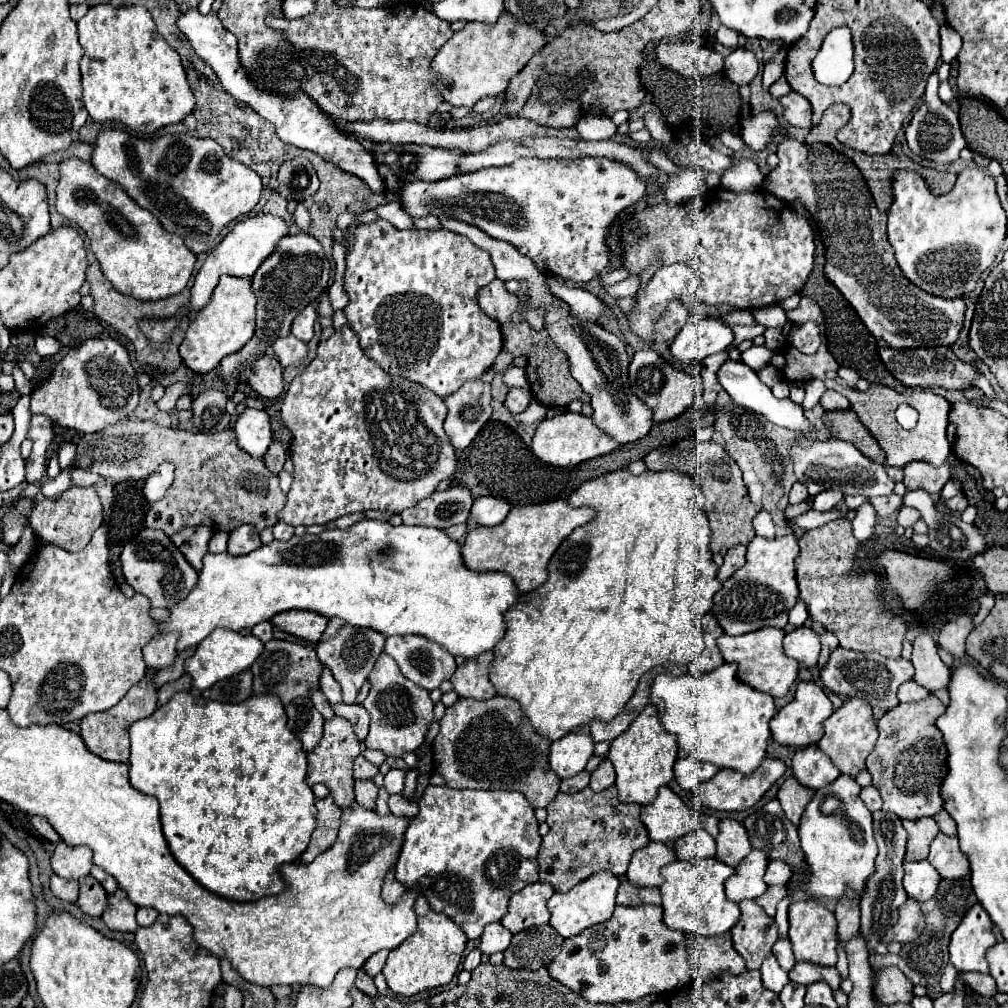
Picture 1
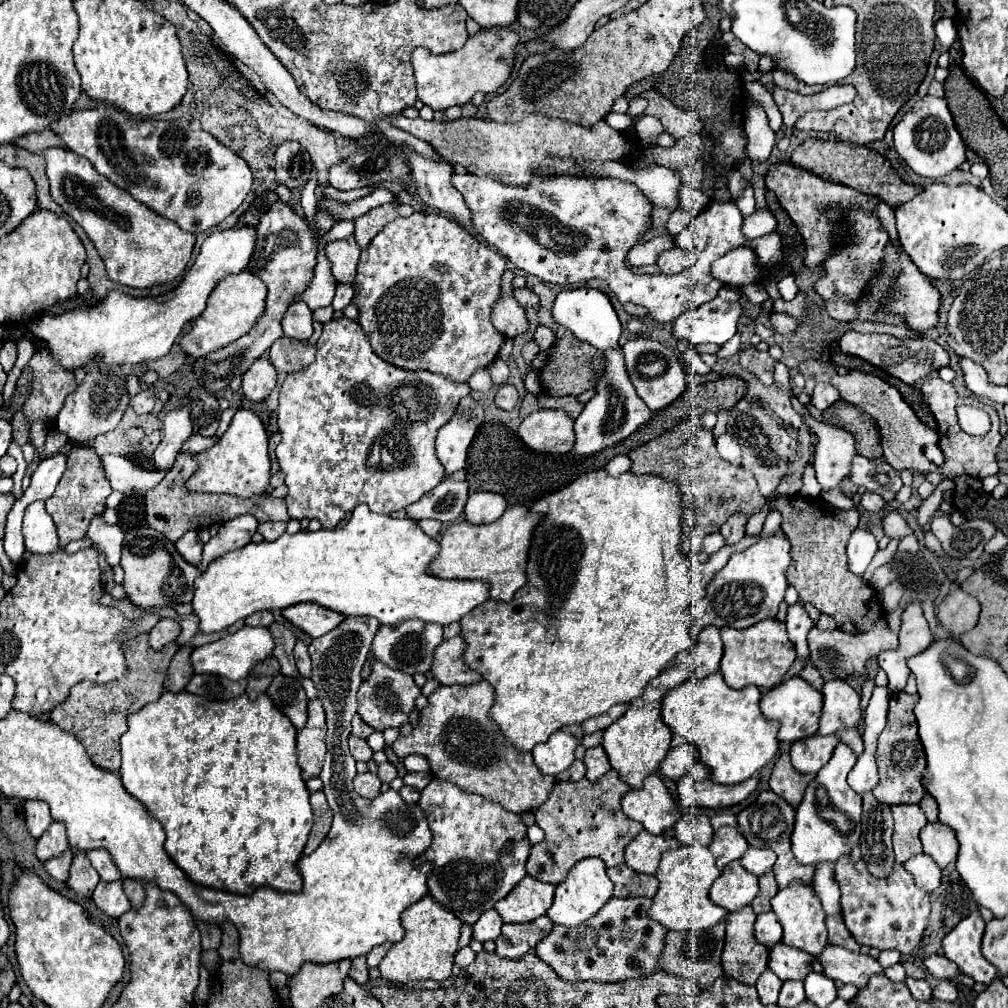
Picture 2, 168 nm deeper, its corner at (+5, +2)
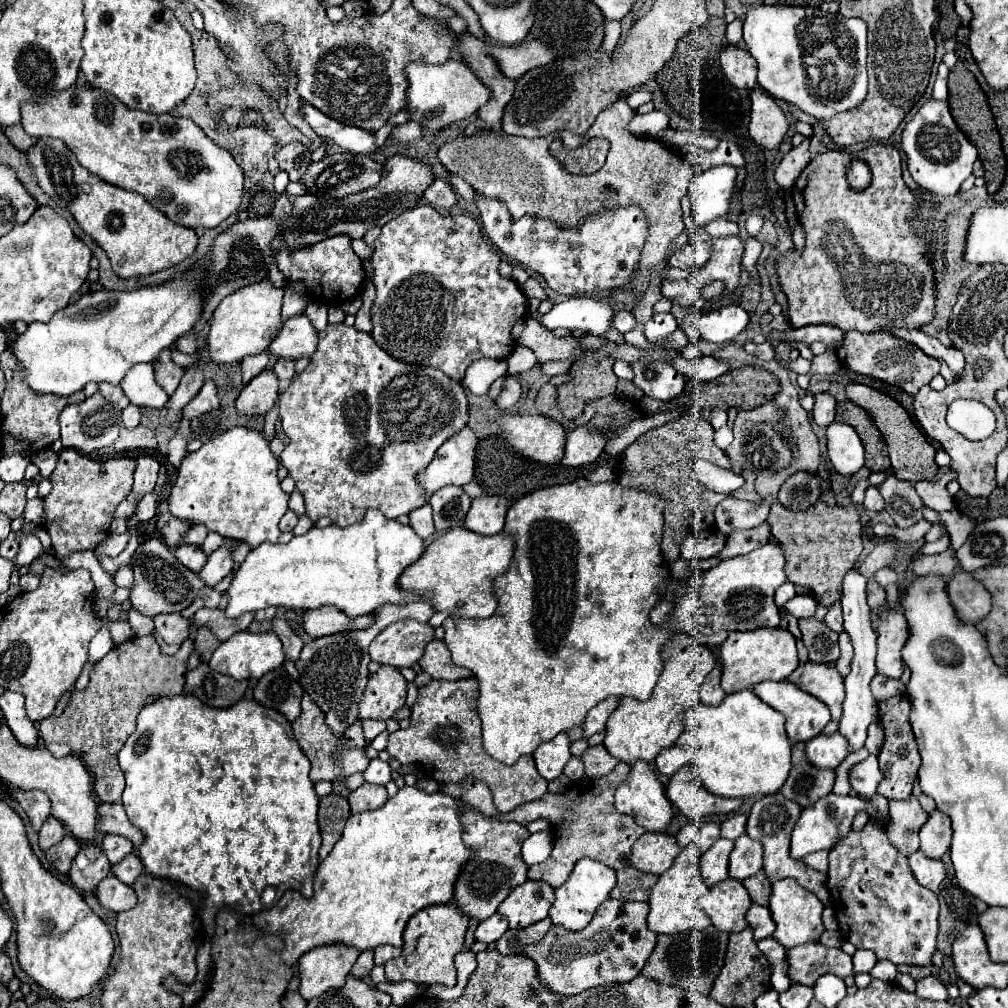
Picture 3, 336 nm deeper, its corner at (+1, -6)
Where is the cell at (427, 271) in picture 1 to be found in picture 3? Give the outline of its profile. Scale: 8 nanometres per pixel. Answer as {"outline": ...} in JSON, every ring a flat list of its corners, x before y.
{"outline":[[417,206,417,208,411,208,409,212,403,212,401,216,393,218,391,222,387,222,383,226,383,232,381,236,377,238,375,242,375,252,373,252,373,284,377,288,377,298,375,298,375,308,373,308,373,314,379,316,379,324,375,322,373,330,371,330,371,336,373,340,377,342,379,348,383,348,389,356,405,362,405,364,415,364,415,366,433,366,437,370,441,370,443,374,447,374,449,378,461,382,463,376,465,376,465,370,471,362,479,360,479,358,495,358,495,360,501,360,501,358,507,358,513,348,515,348,515,342,509,334,511,326,515,320,519,318,525,318,527,314,527,298,525,294,521,292,521,288,513,282,513,280,505,280,501,278,499,274,499,264,501,264,501,254,497,248,493,248,493,244,489,244,489,240,483,236,481,232,481,226,469,218,469,216,441,216,433,206]]}

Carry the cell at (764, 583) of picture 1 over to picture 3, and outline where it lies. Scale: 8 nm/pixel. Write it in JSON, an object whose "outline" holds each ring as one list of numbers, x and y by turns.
{"outline":[[769,542,745,556,721,560,719,566,707,570,697,580,693,580,689,592,675,602,673,620,667,628,689,628,699,642,719,646,725,642,727,632,731,630,745,632,763,626,779,626,775,590,787,580,783,566,785,558,781,546,775,542]]}

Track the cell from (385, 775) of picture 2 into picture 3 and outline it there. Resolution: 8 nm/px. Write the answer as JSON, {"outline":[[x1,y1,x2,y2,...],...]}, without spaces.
{"outline":[[375,758,375,760,369,762,363,776,365,776,365,782,385,786,391,780,391,766,389,766,389,762,383,762,383,760]]}

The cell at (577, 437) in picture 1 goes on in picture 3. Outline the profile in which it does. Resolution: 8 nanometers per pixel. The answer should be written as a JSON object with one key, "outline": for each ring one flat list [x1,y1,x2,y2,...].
{"outline":[[501,414,497,418,497,424,503,428,503,434,507,442,521,452,523,456,541,462,541,464,557,464,563,458,565,452,565,428,557,424,557,420,549,420,549,416,541,414]]}

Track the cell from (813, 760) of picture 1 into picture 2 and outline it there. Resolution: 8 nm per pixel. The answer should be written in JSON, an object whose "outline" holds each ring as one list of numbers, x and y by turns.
{"outline":[[813,734,809,738,801,738,791,746,791,762,799,772,817,774,833,754,839,736,819,736]]}

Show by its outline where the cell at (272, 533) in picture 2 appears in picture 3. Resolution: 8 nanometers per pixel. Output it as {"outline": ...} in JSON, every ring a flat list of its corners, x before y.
{"outline":[[245,426,229,428,197,452,185,456,169,496,169,510,181,520,205,524,209,530,245,542,251,548,263,542,277,542,281,534,277,524,287,512,289,500,289,494,279,486,277,466,279,462,261,432]]}

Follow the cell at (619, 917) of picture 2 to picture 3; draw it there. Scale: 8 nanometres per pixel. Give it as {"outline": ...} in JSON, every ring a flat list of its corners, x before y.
{"outline":[[605,900,589,928,571,932,555,926,539,944,525,948,523,954,537,964,541,980,553,992,563,996,575,996,583,990,607,984,625,984,641,974,643,964,649,960,653,946,657,944,657,934,647,928,647,914,647,902]]}

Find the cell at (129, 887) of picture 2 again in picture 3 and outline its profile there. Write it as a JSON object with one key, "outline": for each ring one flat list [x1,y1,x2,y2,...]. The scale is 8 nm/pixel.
{"outline":[[129,854,119,866,113,866,113,874,115,874,121,882,133,886,135,880,143,874,143,864,141,864,141,860,139,860,135,854]]}

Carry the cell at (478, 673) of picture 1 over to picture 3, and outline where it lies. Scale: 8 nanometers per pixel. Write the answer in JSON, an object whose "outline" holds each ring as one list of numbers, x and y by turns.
{"outline":[[441,640,429,642,419,666,435,680,465,680,473,676,467,668,459,668,451,662,451,652]]}

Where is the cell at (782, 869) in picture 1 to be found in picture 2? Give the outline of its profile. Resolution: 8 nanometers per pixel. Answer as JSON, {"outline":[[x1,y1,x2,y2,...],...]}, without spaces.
{"outline":[[747,846,747,852,741,856,741,866,755,874,761,876,765,872,769,872,775,864,775,852,769,848,755,848,755,846]]}

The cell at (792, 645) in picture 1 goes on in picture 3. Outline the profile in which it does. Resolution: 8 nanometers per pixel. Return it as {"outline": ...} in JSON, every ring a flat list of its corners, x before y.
{"outline":[[795,596,783,608,795,618,811,618,817,610,817,604,815,604,813,596]]}

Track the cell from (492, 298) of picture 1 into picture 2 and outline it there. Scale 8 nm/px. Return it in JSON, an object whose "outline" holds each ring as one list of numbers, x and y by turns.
{"outline":[[505,270,503,274,503,296,501,300,493,306,493,326,505,336,505,338,515,338,519,334,525,334,529,330,529,322,525,316,525,310,515,302,513,298,513,270]]}

